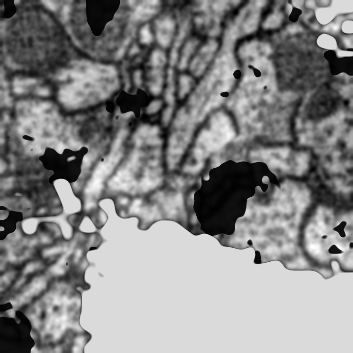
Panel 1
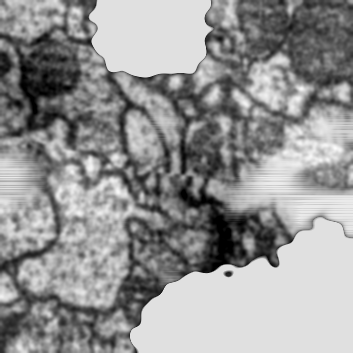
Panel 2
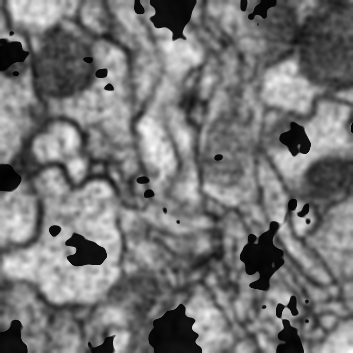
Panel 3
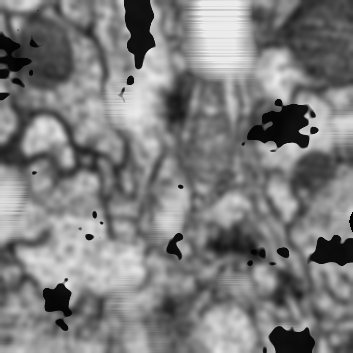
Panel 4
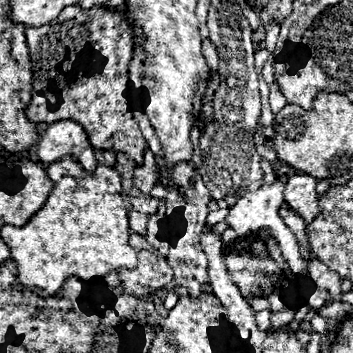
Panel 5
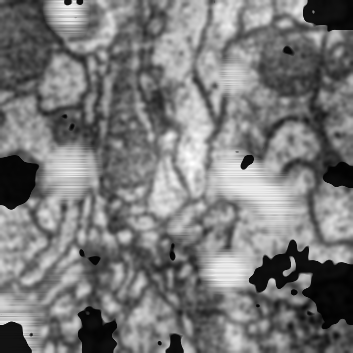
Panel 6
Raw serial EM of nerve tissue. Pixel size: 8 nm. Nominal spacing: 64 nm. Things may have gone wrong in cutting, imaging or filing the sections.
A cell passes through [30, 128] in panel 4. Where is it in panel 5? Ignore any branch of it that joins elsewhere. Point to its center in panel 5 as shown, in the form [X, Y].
[63, 139]

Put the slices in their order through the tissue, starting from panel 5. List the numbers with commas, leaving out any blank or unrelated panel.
5, 4, 6, 3, 2, 1

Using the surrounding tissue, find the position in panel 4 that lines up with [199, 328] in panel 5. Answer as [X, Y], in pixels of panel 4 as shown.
[230, 334]

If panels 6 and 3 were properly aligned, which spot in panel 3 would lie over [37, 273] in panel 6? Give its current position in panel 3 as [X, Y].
[315, 273]

